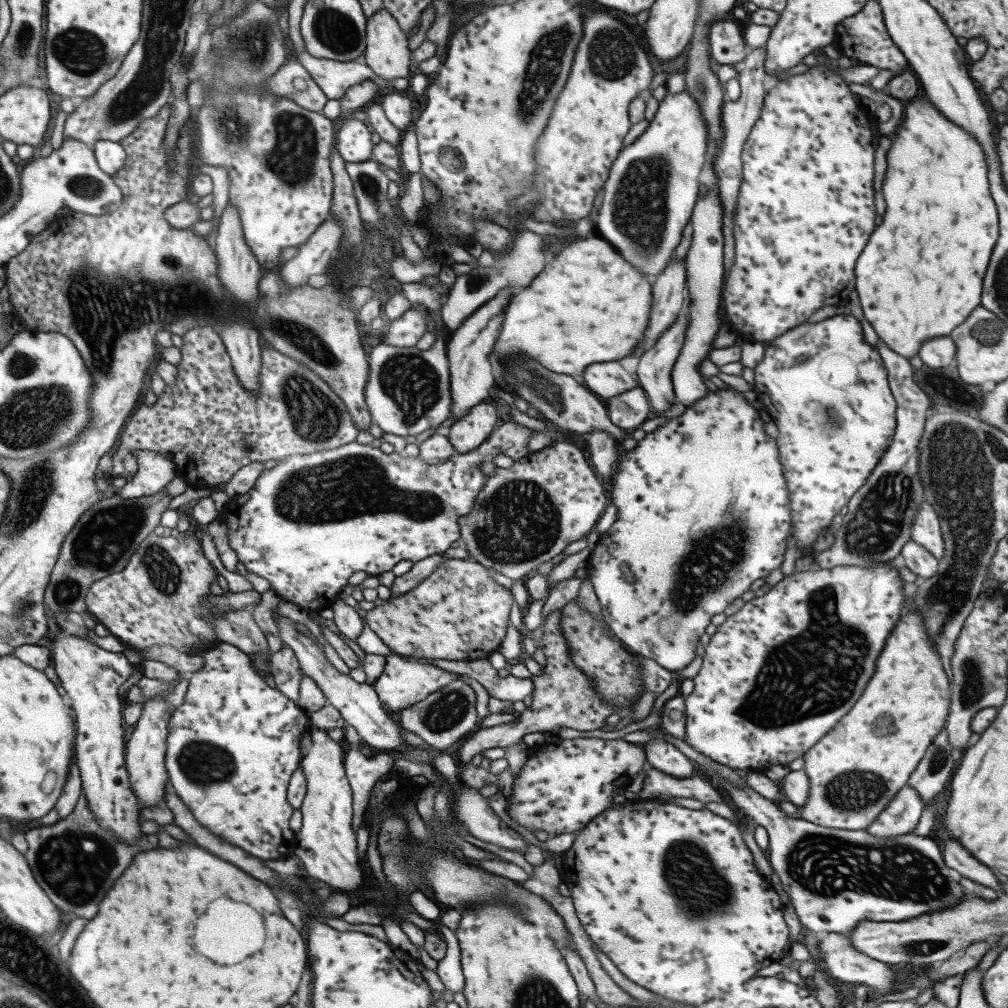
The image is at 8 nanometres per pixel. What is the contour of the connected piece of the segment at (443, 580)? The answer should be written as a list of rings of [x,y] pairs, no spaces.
[[[447,559],[423,578],[412,590],[385,600],[384,604],[366,610],[369,629],[397,655],[441,660],[487,659],[495,651],[507,630],[507,619],[513,599],[509,589],[499,586],[488,576],[488,570],[467,559]]]

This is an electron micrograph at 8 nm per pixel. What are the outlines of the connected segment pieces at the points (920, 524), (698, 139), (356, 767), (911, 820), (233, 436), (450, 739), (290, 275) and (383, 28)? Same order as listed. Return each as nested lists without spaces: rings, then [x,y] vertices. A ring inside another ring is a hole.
[[[923,500],[910,526],[910,539],[920,544],[937,561],[943,558],[944,542],[938,517],[931,505]]]
[[[687,92],[668,94],[658,102],[654,118],[642,134],[629,146],[620,150],[619,155],[611,163],[608,177],[602,186],[603,200],[595,218],[594,233],[605,236],[605,240],[619,250],[619,254],[631,262],[637,270],[641,270],[649,280],[657,277],[666,268],[674,248],[679,244],[681,230],[691,217],[697,200],[697,176],[705,162],[708,126],[701,118],[701,112],[695,100],[687,96]]]
[[[357,746],[344,753],[344,773],[351,792],[351,828],[355,833],[364,814],[374,783],[393,766],[394,758],[387,752],[377,752],[371,757],[363,755]]]
[[[904,785],[866,826],[865,833],[883,839],[912,833],[924,807],[917,791]]]
[[[196,326],[195,328],[190,328],[182,334],[181,338],[183,341],[183,345],[179,348],[181,361],[175,365],[175,368],[177,369],[177,380],[172,386],[164,386],[163,393],[161,393],[159,397],[156,397],[155,404],[151,405],[151,407],[147,407],[143,401],[137,403],[135,412],[131,413],[131,416],[124,424],[122,431],[118,435],[117,443],[110,452],[112,467],[109,475],[111,477],[121,476],[128,481],[134,476],[135,471],[137,470],[134,452],[138,450],[148,450],[152,453],[160,454],[166,461],[172,462],[176,476],[181,478],[187,486],[214,490],[215,487],[221,487],[221,485],[227,482],[237,470],[250,462],[263,463],[266,460],[275,460],[277,462],[292,454],[311,454],[315,451],[334,449],[337,448],[337,446],[355,440],[358,428],[355,428],[355,425],[352,423],[350,414],[347,412],[342,400],[312,370],[309,370],[300,362],[289,357],[281,356],[279,352],[275,351],[275,348],[271,348],[266,343],[261,343],[262,366],[260,367],[260,390],[258,390],[258,392],[248,392],[248,390],[244,390],[244,388],[238,384],[238,380],[236,379],[230,363],[230,358],[220,340],[219,334],[217,334],[212,326]]]
[[[456,678],[447,684],[447,687],[429,694],[420,702],[402,708],[397,712],[395,720],[400,728],[413,732],[435,752],[447,750],[463,742],[479,728],[479,718],[475,715],[475,703],[473,690],[461,679]]]
[[[333,216],[316,226],[313,234],[298,246],[298,253],[292,259],[285,260],[278,271],[282,285],[305,285],[309,276],[323,273],[335,255],[341,237],[342,226]]]
[[[378,10],[366,19],[365,48],[360,60],[387,83],[395,78],[410,79],[408,37],[388,10]]]

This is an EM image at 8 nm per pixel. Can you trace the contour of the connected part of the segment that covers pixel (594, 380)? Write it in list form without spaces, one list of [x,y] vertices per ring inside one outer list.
[[[617,362],[591,364],[585,368],[585,372],[578,380],[595,396],[605,399],[622,394],[622,392],[638,385],[631,374],[621,368]]]

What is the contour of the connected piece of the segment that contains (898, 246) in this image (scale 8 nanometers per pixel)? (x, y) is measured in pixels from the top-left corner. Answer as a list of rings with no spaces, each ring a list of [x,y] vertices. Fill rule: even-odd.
[[[920,92],[911,100],[904,102],[903,106],[902,117],[893,131],[895,138],[886,153],[887,170],[885,170],[881,182],[883,186],[877,185],[880,193],[883,194],[883,200],[885,200],[885,214],[881,218],[881,224],[871,232],[871,236],[866,242],[867,246],[859,254],[857,264],[854,264],[853,274],[855,276],[854,290],[858,294],[865,320],[869,322],[875,334],[889,350],[893,350],[895,354],[908,360],[909,357],[918,354],[919,346],[923,341],[929,340],[931,337],[948,336],[980,304],[981,280],[983,280],[983,274],[985,274],[985,268],[987,268],[987,262],[991,256],[991,246],[997,240],[997,210],[995,210],[995,203],[988,189],[987,165],[979,142],[975,142],[975,138],[971,138],[971,134],[966,133],[963,128],[949,122],[947,118],[943,118],[933,106],[929,106],[923,100]]]

